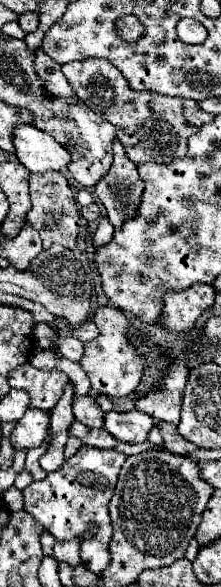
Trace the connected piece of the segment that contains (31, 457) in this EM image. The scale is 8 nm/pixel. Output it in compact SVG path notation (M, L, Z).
M50 435L46 437L46 441L44 441L40 447L30 449L30 451L26 453L26 469L28 469L36 479L42 479L42 477L44 477L44 473L42 473L42 469L40 469L40 465L38 465L38 459L46 453L48 443L50 443Z

